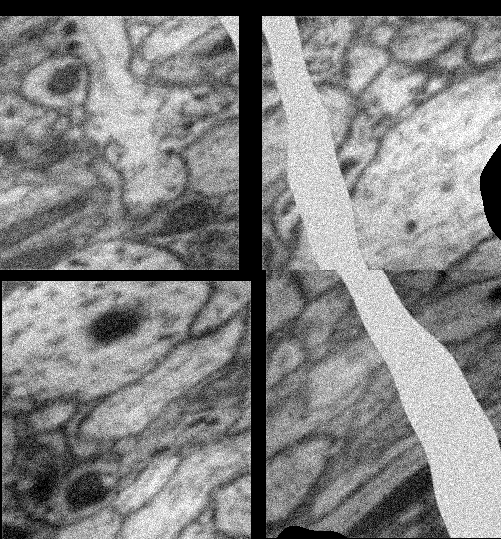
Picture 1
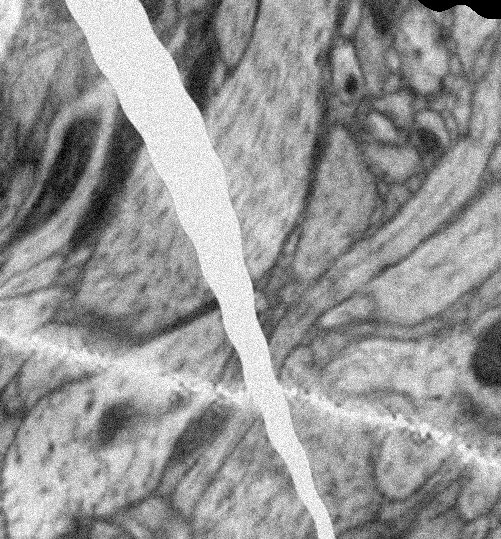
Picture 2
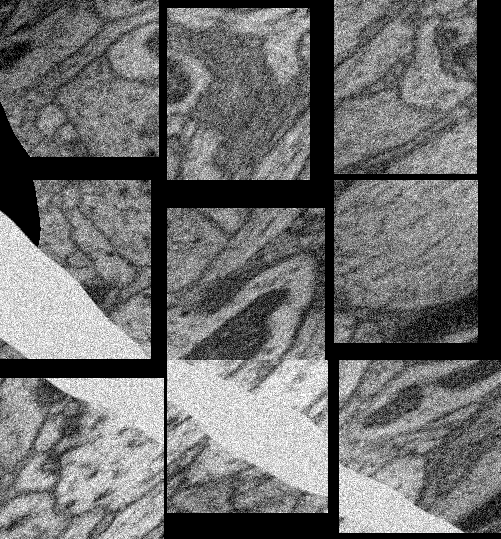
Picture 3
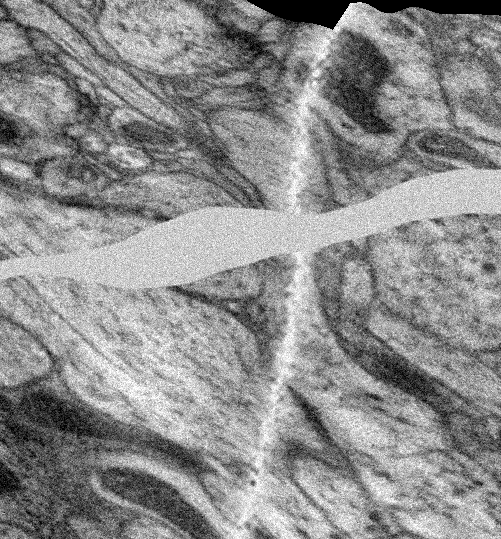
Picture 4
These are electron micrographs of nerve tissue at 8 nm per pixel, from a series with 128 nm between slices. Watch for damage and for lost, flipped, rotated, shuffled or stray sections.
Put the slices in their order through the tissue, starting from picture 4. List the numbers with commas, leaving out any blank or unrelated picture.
4, 2, 3, 1

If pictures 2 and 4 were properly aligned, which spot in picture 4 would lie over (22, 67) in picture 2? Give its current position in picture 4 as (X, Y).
(54, 521)

